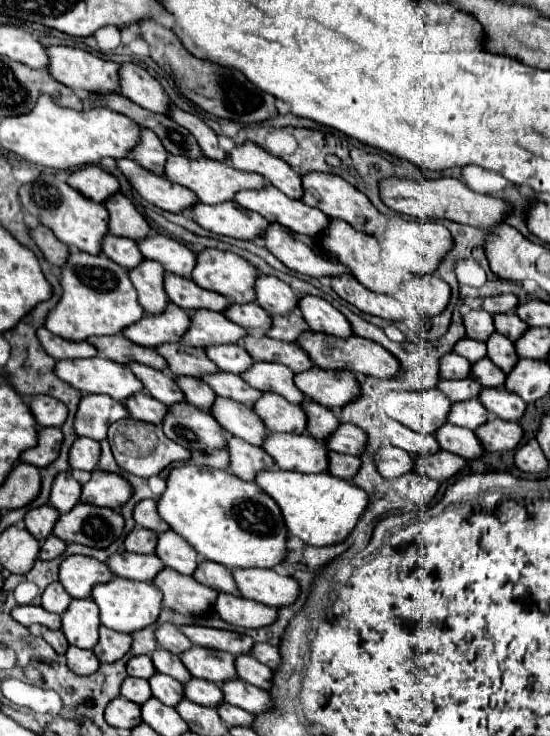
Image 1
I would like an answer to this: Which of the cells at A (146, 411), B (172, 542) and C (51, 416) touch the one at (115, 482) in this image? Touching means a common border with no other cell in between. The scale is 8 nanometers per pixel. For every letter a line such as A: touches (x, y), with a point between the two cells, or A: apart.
A: apart
B: apart
C: apart

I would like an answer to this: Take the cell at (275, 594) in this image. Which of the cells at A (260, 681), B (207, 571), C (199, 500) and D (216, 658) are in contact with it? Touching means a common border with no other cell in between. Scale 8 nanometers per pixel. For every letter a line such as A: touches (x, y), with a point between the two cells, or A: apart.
A: apart
B: touches (235, 583)
C: touches (253, 567)
D: apart

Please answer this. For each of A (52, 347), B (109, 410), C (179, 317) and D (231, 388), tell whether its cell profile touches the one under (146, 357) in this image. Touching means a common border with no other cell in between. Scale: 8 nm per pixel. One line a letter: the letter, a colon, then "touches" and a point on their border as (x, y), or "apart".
A: touches (93, 346)
B: apart
C: touches (136, 343)
D: apart

